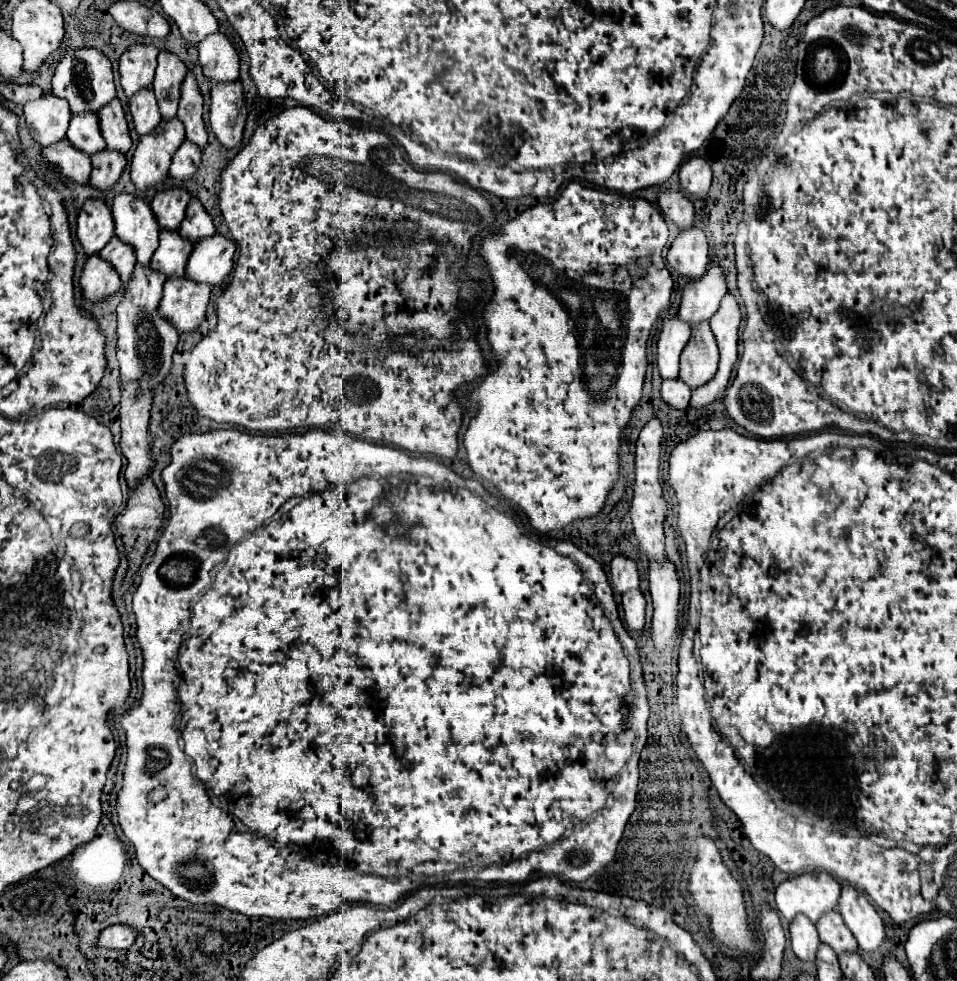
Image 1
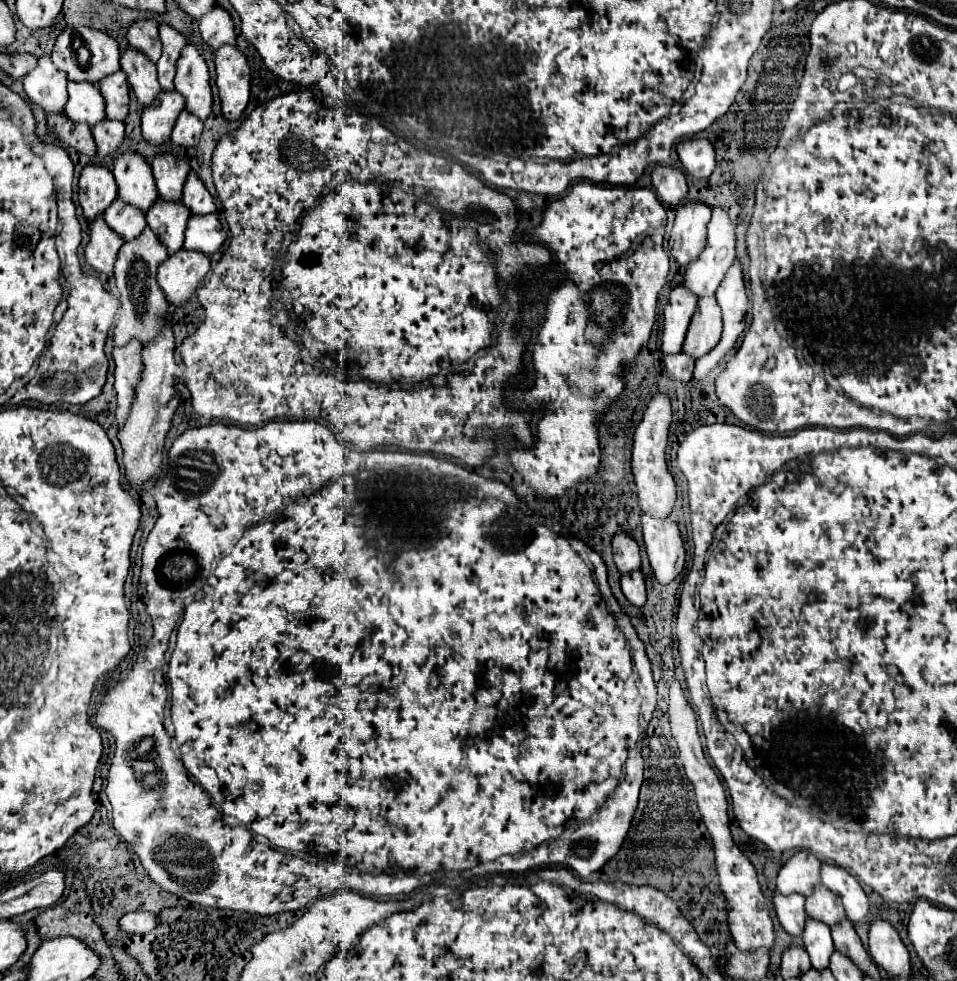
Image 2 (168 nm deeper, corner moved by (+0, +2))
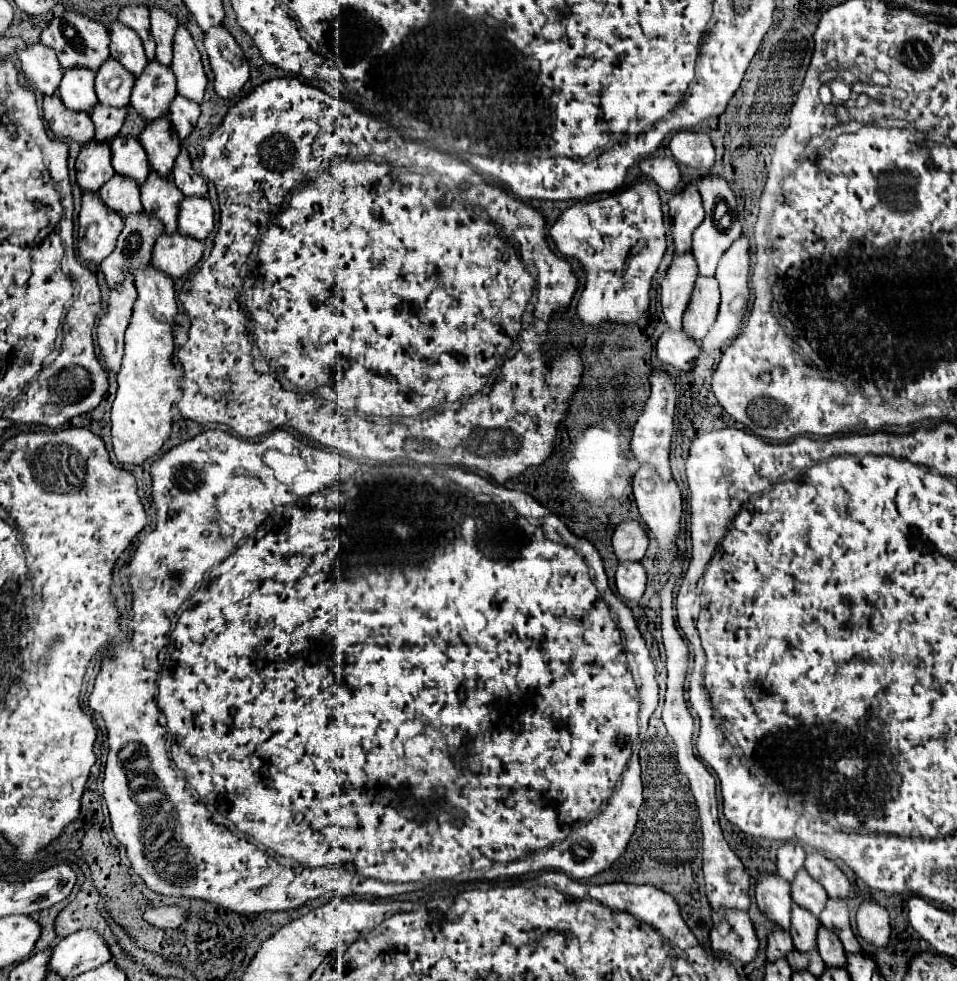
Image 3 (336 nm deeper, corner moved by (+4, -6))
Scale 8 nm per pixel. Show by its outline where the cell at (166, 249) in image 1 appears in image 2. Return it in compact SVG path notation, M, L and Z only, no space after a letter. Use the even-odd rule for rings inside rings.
M158 196L146 216L148 226L158 234L160 242L166 244L168 254L174 254L174 250L182 248L184 230L190 216L190 210L182 202L168 202Z

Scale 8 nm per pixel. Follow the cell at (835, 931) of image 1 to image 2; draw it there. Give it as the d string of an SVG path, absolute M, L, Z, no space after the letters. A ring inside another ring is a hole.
M824 884L814 886L812 894L806 896L806 914L826 922L828 926L834 926L840 918L846 916L840 898L836 898L836 894L832 894Z

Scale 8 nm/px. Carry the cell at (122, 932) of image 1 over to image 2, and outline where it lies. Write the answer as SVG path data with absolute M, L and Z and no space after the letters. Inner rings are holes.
M136 910L136 912L130 912L130 914L122 916L120 926L126 934L134 934L134 932L136 934L146 934L146 932L150 932L158 926L158 914Z

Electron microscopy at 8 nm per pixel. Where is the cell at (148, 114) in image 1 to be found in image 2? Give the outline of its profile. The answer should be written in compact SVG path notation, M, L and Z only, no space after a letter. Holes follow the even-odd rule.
M126 46L124 54L120 58L120 66L128 76L128 84L130 84L132 92L136 94L138 102L142 106L148 106L148 102L152 102L154 96L158 96L158 92L160 92L154 62L150 62L150 58L146 58L146 54L142 54L140 50Z

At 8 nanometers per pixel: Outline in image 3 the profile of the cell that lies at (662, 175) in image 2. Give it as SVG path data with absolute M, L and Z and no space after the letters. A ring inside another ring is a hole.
M644 158L640 162L640 170L644 176L656 182L658 190L666 194L674 194L680 184L680 170L674 158Z

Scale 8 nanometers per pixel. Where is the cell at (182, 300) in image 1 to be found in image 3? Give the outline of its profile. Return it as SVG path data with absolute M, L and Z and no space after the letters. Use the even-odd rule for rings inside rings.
M164 234L154 244L152 266L176 282L200 262L202 252L204 244L194 238L182 234Z

